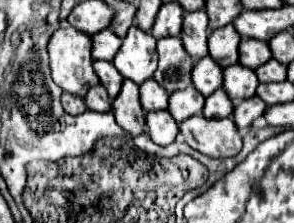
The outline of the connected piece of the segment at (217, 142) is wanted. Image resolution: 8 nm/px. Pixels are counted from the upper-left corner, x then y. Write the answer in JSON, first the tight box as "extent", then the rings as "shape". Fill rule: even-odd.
{"extent":[179,114,243,158],"shape":[[[195,114],[183,120],[179,130],[191,148],[211,158],[237,156],[243,146],[243,138],[231,118],[205,118],[203,114]]]}

